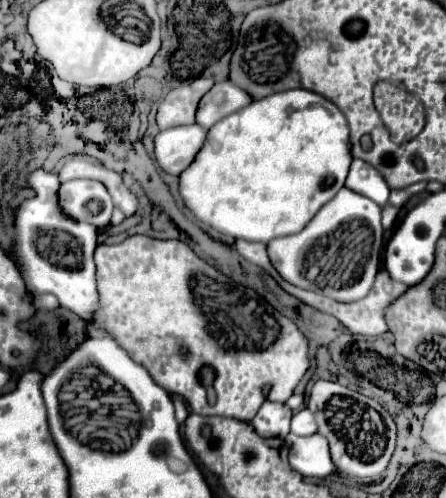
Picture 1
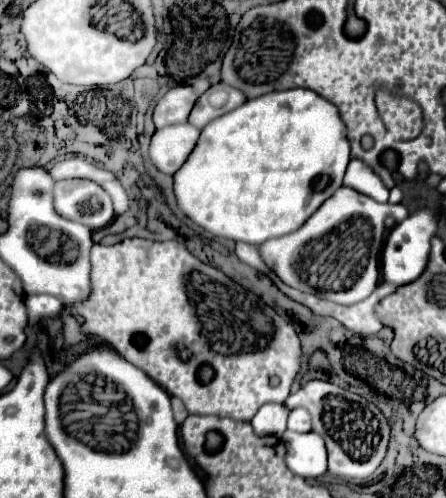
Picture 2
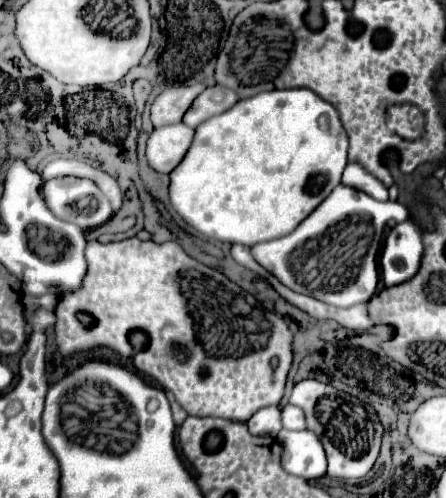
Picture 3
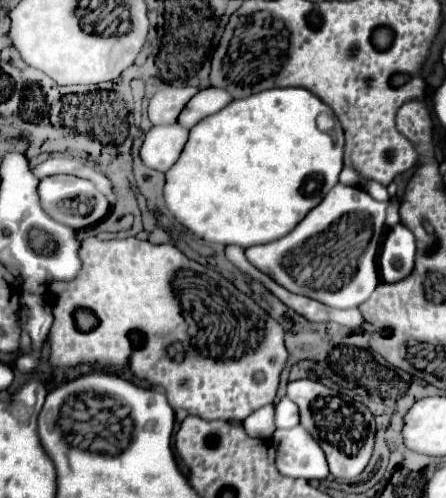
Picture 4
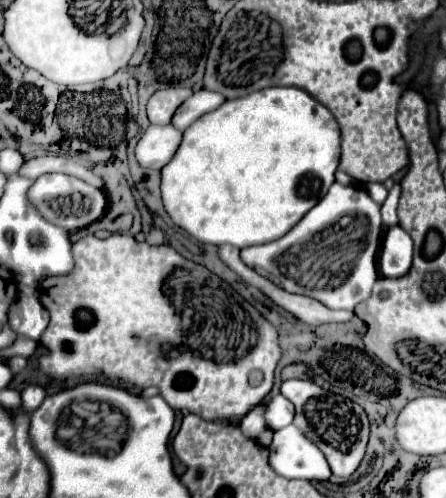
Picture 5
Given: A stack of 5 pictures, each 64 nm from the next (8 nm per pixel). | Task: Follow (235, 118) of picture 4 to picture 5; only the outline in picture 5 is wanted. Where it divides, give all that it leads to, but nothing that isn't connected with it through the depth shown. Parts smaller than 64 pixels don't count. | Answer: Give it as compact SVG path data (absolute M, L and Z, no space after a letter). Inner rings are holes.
M264 88L264 90L252 92L248 96L236 98L236 100L226 100L218 110L204 114L200 120L196 120L184 132L184 140L176 152L176 158L168 166L162 168L162 200L164 200L164 208L170 214L172 222L176 226L184 228L196 240L202 240L206 244L216 244L216 246L230 244L236 248L266 244L266 242L278 240L288 230L292 230L298 224L298 220L302 220L304 214L326 196L328 188L334 182L338 164L340 164L340 128L338 128L338 122L334 120L334 116L330 114L330 110L300 88Z

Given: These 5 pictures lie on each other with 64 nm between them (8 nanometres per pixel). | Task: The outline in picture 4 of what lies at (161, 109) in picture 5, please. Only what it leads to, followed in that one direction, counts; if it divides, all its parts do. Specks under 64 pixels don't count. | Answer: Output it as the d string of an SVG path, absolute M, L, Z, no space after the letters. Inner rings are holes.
M166 86L156 92L148 106L148 116L152 124L176 124L182 108L198 92L198 86Z

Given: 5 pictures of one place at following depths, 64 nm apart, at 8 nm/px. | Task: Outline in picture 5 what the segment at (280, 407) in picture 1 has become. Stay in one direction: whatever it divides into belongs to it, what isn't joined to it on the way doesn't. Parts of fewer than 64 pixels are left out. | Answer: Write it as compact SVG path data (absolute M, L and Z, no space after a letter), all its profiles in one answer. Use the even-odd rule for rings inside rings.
M256 406L248 416L244 416L244 420L240 422L240 428L248 438L256 438L260 432L268 430L268 424L264 420L264 410Z

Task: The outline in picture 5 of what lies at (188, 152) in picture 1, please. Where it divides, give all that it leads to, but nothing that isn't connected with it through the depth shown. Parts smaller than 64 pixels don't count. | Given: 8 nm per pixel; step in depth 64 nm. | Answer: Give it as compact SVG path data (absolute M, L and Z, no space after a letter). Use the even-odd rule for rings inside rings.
M150 126L138 146L136 146L136 160L142 168L162 170L176 154L182 140L182 130L168 126Z

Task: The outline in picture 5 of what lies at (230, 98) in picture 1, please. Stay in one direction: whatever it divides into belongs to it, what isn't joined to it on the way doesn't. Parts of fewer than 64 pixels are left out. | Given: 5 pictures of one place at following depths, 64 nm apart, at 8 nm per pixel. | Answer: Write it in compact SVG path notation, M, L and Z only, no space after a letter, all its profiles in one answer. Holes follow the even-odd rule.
M198 90L194 92L174 114L172 124L180 130L186 130L192 122L196 122L200 116L216 110L220 104L226 102L226 96L220 92L212 92L212 90Z

